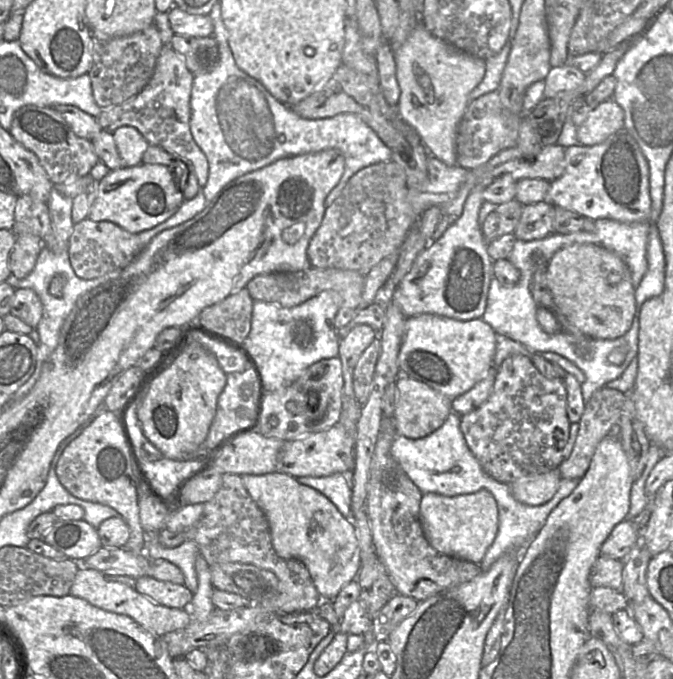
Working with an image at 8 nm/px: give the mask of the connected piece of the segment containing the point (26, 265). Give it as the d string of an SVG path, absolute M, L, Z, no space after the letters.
M35 235L16 236L16 241L9 256L9 268L15 279L27 277L35 267L42 242Z

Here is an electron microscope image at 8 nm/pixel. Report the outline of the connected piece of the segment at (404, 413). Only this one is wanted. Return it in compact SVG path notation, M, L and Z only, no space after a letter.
M400 371L396 381L396 408L394 423L398 434L411 439L420 439L439 429L453 411L451 398L435 391L430 386L407 376Z

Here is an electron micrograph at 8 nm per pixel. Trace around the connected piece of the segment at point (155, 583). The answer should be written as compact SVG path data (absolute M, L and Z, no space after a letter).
M150 576L136 579L134 589L155 603L179 609L188 608L194 596L184 584L162 581Z

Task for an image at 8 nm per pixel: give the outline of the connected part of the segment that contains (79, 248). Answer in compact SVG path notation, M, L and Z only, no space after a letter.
M89 218L74 224L68 241L68 256L75 274L82 279L95 279L104 274L124 269L142 251L145 245L137 235L109 221L92 221Z

